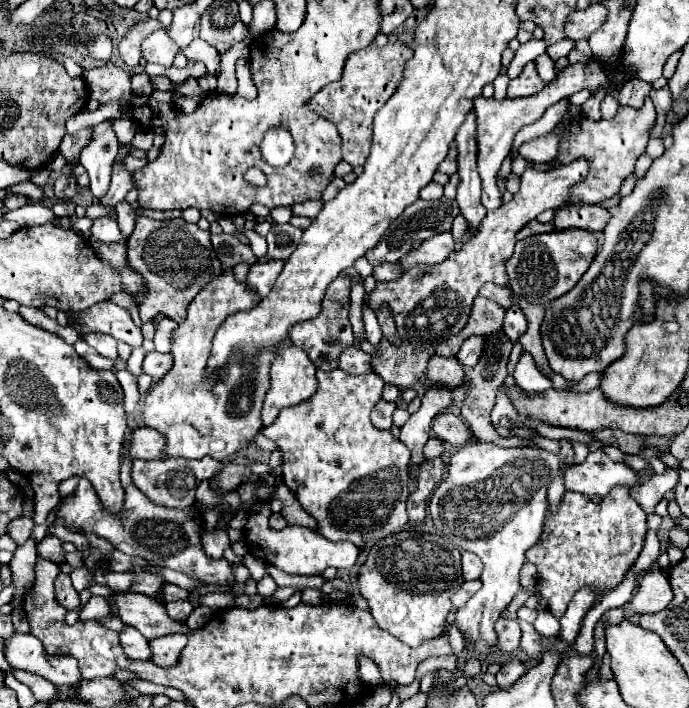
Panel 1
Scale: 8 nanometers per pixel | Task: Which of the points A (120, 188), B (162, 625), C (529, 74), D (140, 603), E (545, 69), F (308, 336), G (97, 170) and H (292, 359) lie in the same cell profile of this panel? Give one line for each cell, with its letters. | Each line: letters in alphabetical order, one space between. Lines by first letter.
A
B D
C
E
F
G
H

